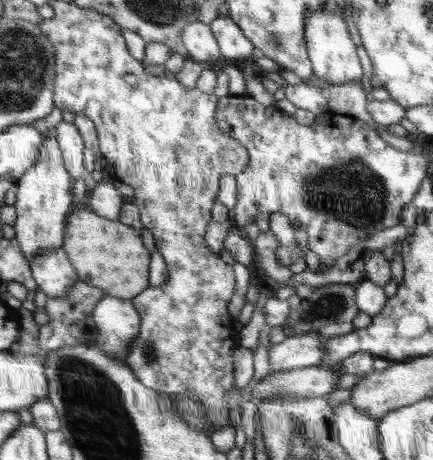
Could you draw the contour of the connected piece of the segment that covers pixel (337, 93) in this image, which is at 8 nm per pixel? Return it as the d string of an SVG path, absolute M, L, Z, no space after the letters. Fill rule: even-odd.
M361 79L343 84L329 85L326 89L328 97L328 108L333 113L348 117L357 117L369 124L376 131L379 124L371 119L366 106L369 98L363 88Z

